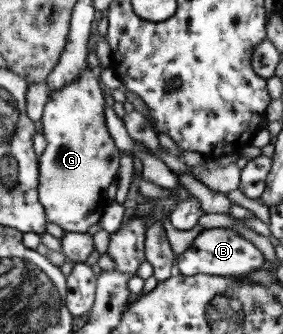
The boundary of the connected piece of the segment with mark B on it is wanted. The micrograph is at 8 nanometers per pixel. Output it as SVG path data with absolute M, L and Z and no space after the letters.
M219 227L218 229L201 229L191 240L189 248L176 256L174 271L186 277L194 274L212 274L229 280L247 277L264 265L267 265L265 258L249 240L242 238L235 229Z

